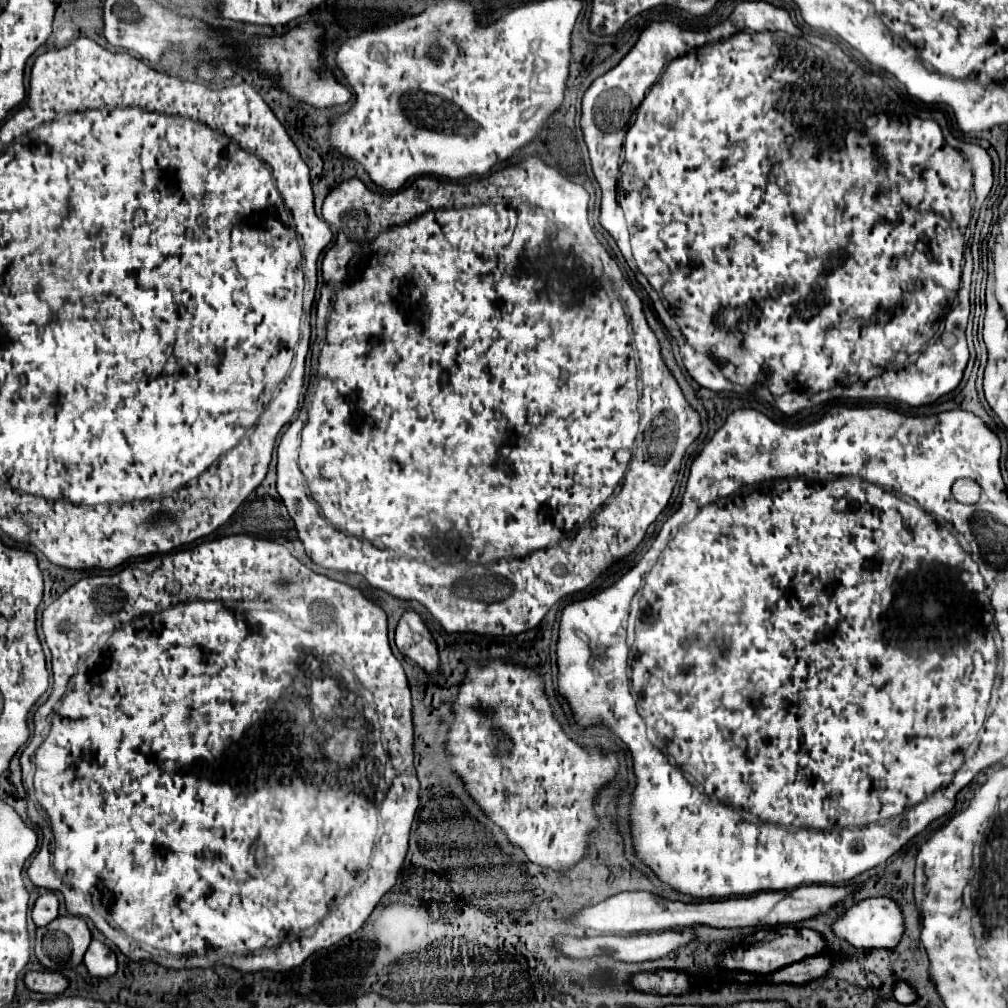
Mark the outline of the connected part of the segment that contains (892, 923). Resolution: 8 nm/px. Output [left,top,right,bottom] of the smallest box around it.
[831,898,903,948]

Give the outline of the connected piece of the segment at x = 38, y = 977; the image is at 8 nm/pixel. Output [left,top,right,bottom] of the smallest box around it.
[25,970,69,994]

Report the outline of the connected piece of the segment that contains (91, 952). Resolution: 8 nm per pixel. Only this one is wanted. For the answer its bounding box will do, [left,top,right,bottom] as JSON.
[85,940,117,978]

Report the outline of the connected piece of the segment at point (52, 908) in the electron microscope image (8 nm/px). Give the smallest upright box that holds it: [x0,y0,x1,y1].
[31,892,59,926]

